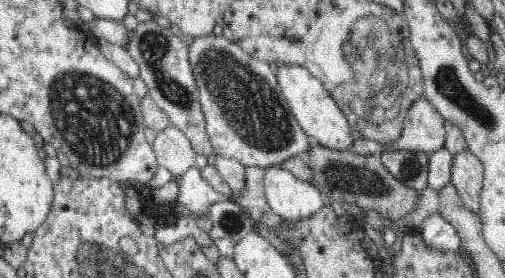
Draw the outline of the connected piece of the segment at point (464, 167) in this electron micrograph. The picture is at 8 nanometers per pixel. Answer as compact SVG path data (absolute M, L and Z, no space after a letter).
M468 148L454 155L450 182L456 188L465 208L473 213L480 209L480 194L484 179L484 166Z

